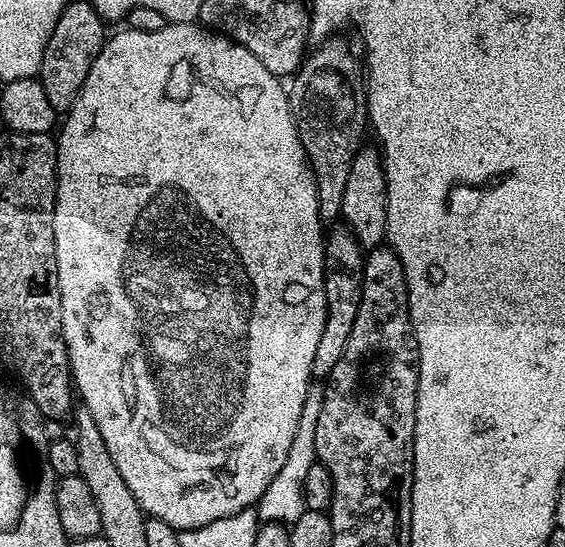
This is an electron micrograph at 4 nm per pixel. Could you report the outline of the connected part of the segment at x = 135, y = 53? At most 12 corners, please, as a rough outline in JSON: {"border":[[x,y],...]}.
{"border":[[198,22],[58,128],[74,390],[144,516],[255,507],[325,329],[288,92]]}

